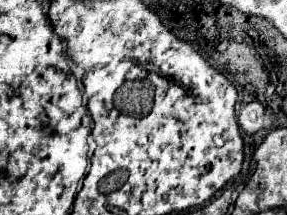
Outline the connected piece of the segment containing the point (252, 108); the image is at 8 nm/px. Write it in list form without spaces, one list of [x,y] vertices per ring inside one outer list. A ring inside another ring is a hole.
[[[258,101],[244,105],[238,113],[238,123],[246,133],[256,133],[264,127],[264,107]]]

